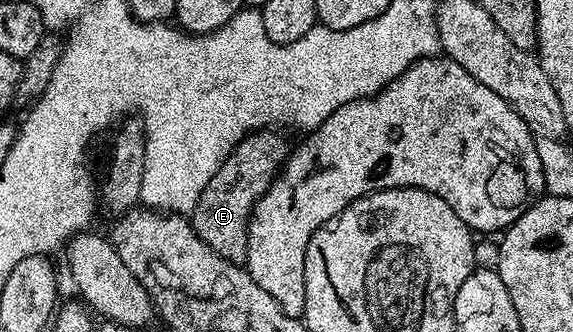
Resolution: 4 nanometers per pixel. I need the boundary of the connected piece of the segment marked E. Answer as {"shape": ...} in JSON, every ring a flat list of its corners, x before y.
{"shape":[[276,128,258,129,249,133,227,155,223,167,215,171,211,183,203,187,203,195,199,195,199,203,195,203,195,211,191,215,193,229,221,257,244,259,247,255,247,239,249,238,249,217,258,199,269,190,269,185,280,174,285,158,291,152,288,145,280,137]]}

